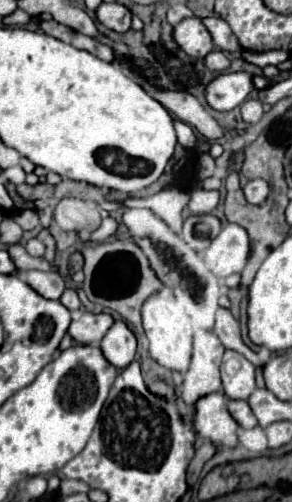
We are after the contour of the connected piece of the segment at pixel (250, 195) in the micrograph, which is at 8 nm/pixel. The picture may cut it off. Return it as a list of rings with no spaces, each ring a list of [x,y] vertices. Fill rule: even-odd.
[[[256,178],[256,180],[250,180],[244,188],[244,198],[250,202],[250,204],[262,204],[266,198],[268,198],[268,192],[270,192],[270,186],[266,184],[266,180],[262,178]]]

